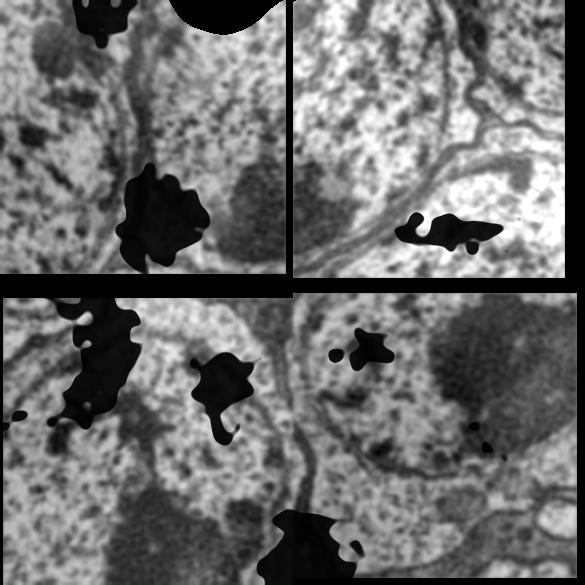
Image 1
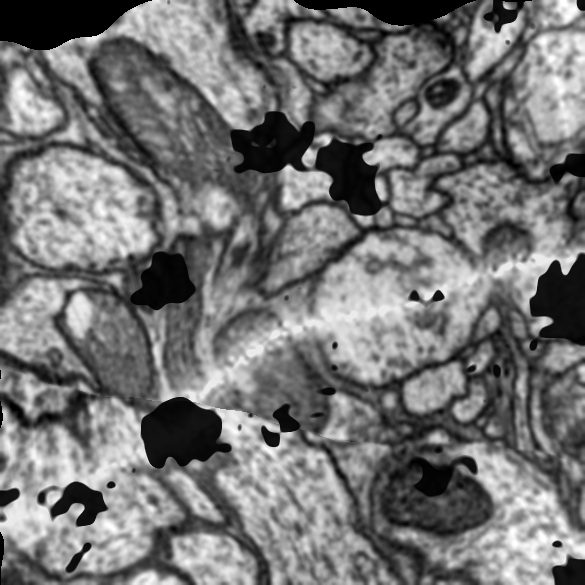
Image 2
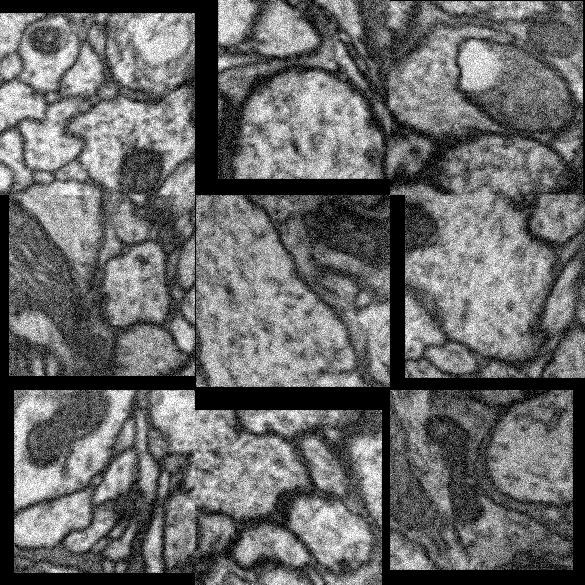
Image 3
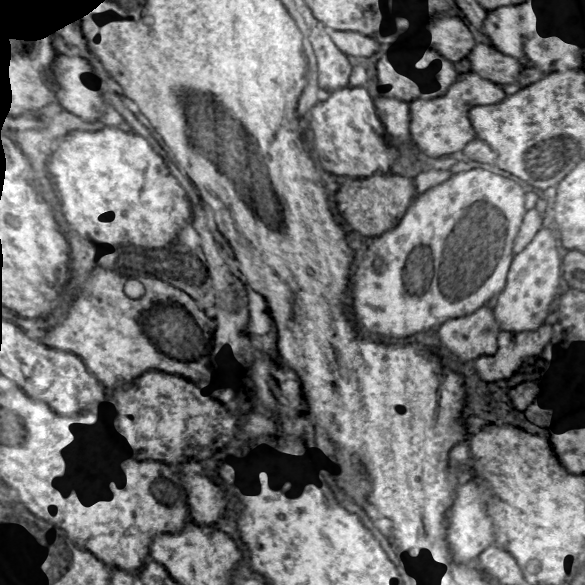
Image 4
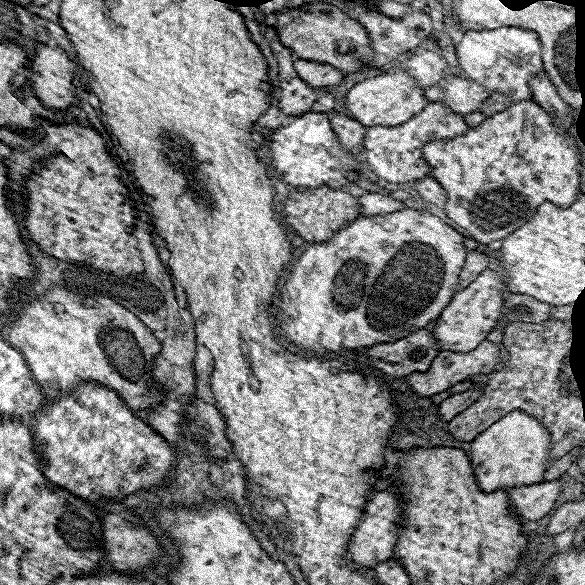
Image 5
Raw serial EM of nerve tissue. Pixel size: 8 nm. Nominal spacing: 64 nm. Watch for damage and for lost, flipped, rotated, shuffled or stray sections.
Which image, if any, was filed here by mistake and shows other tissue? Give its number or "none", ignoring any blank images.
1

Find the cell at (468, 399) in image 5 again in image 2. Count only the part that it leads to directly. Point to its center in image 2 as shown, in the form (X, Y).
(496, 426)

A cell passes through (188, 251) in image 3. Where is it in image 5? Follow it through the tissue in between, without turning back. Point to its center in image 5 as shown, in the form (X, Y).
(391, 100)

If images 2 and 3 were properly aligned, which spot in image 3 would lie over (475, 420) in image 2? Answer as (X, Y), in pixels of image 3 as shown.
(88, 547)

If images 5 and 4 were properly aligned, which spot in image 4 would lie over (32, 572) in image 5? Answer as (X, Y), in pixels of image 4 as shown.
(137, 540)

